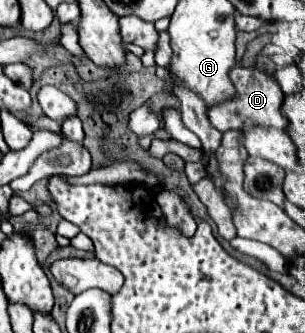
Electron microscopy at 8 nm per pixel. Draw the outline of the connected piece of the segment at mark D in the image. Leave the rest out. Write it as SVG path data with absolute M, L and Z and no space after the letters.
M235 65L231 69L231 81L237 89L235 111L215 111L215 107L209 109L209 121L215 129L225 133L229 129L245 129L245 127L255 127L255 125L275 127L281 131L287 127L287 119L281 113L283 91L271 75L267 75L263 69L249 69L243 65Z

